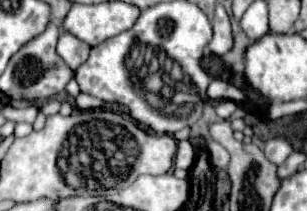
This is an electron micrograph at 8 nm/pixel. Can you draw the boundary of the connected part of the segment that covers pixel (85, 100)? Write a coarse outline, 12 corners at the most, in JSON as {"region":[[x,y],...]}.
{"region":[[79,94],[75,98],[75,106],[79,110],[101,108],[105,102],[89,96]]}

